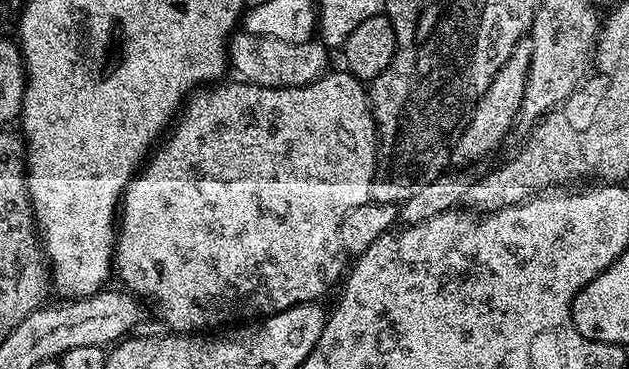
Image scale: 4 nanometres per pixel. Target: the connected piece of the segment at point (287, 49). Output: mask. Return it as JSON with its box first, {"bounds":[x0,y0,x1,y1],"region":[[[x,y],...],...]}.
{"bounds":[228,29,331,88],"region":[[[239,29],[228,39],[228,66],[235,70],[237,77],[244,82],[251,82],[264,88],[300,88],[312,84],[327,73],[331,51],[320,40],[311,40],[302,44],[285,43],[284,40],[265,38],[262,35],[252,35]]]}

